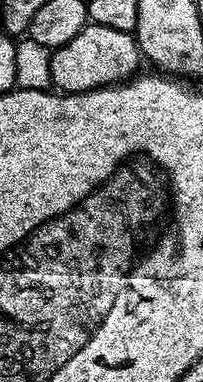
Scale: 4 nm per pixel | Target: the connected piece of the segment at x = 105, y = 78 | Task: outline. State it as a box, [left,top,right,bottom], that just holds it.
[51,22,141,93]

